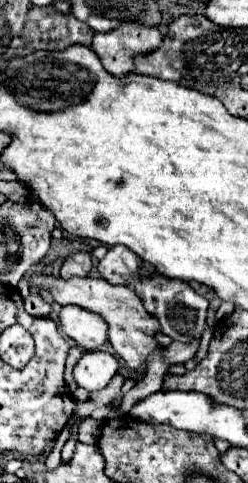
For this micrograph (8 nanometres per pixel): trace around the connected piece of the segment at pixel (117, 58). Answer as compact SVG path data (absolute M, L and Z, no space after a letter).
M125 22L113 32L97 32L91 48L97 52L107 72L113 72L115 76L125 76L129 72L135 72L133 56L157 50L161 46L161 38L163 36L159 28L155 26Z

